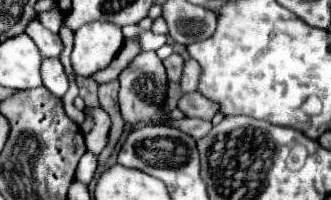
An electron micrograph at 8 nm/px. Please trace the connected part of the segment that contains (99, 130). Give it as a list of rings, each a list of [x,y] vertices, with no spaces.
[[[85,106],[83,112],[92,116],[94,122],[91,131],[84,135],[86,148],[98,156],[107,144],[111,120],[99,106]]]

